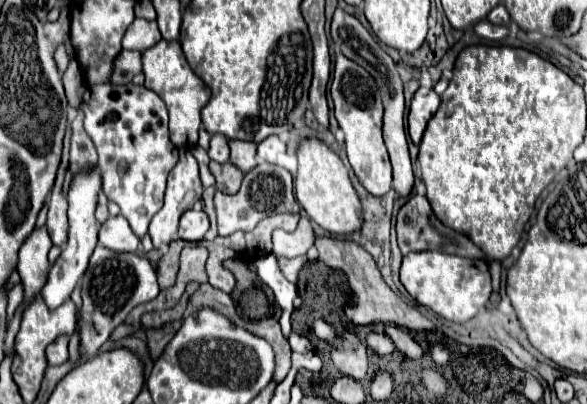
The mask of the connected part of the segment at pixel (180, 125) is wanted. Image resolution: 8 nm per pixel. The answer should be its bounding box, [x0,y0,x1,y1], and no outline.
[142,41,210,147]

